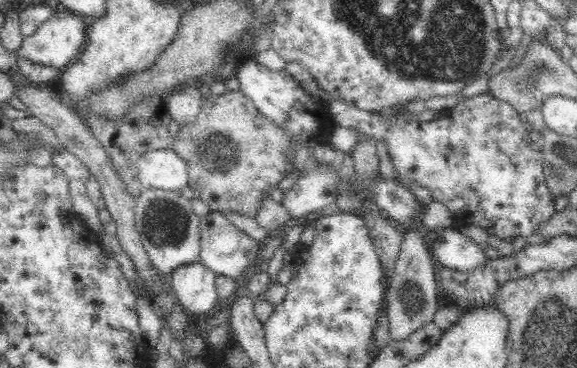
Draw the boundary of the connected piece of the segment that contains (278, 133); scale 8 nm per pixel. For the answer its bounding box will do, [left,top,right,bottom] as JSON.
[170,90,297,219]

